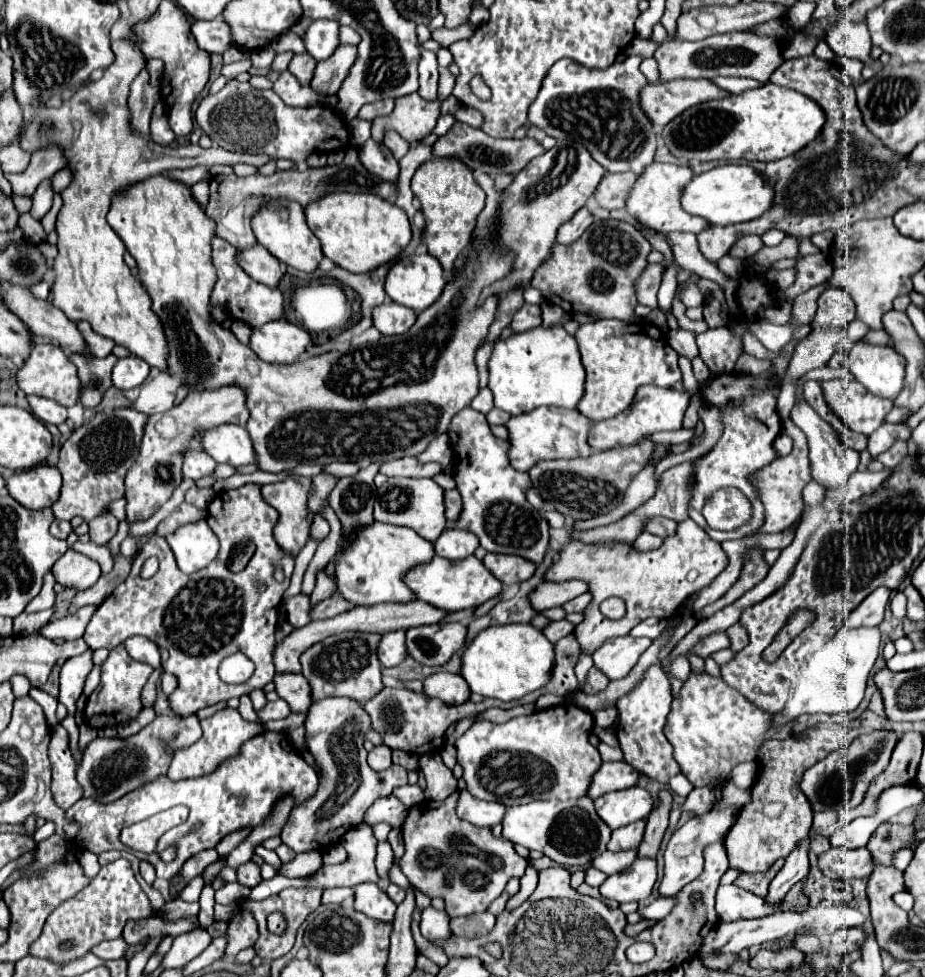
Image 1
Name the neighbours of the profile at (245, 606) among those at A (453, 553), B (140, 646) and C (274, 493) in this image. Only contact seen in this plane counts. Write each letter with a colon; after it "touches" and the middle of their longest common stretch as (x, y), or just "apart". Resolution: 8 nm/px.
A: apart
B: touches (144, 636)
C: touches (275, 524)

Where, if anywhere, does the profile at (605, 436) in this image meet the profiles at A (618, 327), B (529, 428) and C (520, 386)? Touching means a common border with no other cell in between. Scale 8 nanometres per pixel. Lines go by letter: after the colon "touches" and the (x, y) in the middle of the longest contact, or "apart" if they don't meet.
A: touches (632, 401)
B: touches (588, 438)
C: apart

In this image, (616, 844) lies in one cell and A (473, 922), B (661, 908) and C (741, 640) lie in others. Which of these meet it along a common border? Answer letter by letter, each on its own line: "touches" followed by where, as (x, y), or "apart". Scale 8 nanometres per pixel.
A: apart
B: apart
C: apart

